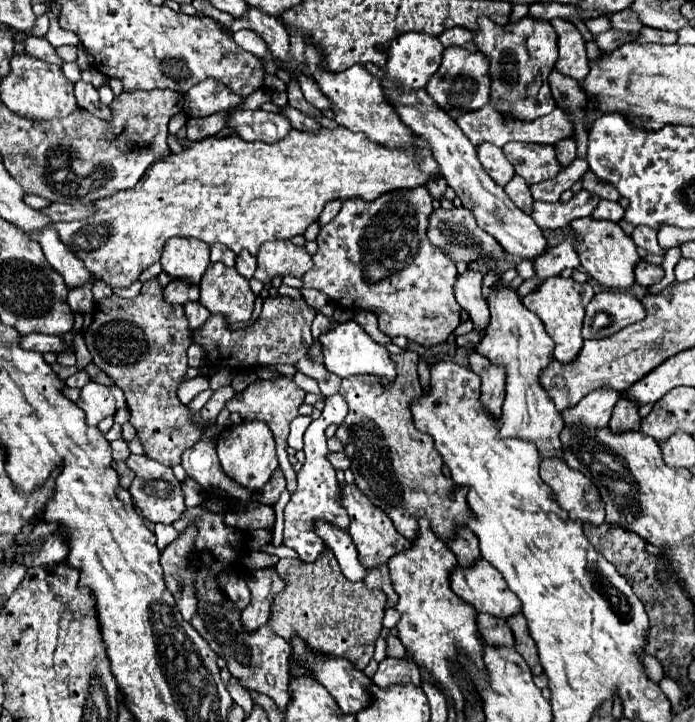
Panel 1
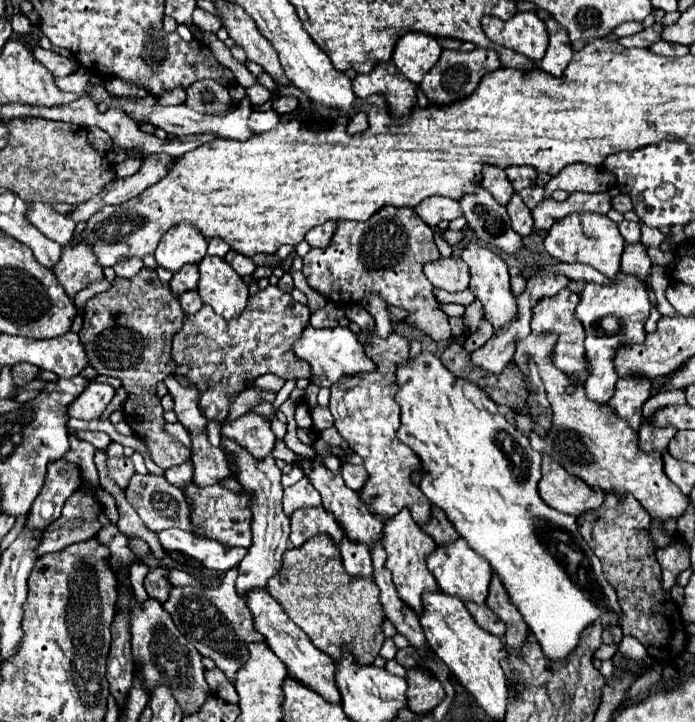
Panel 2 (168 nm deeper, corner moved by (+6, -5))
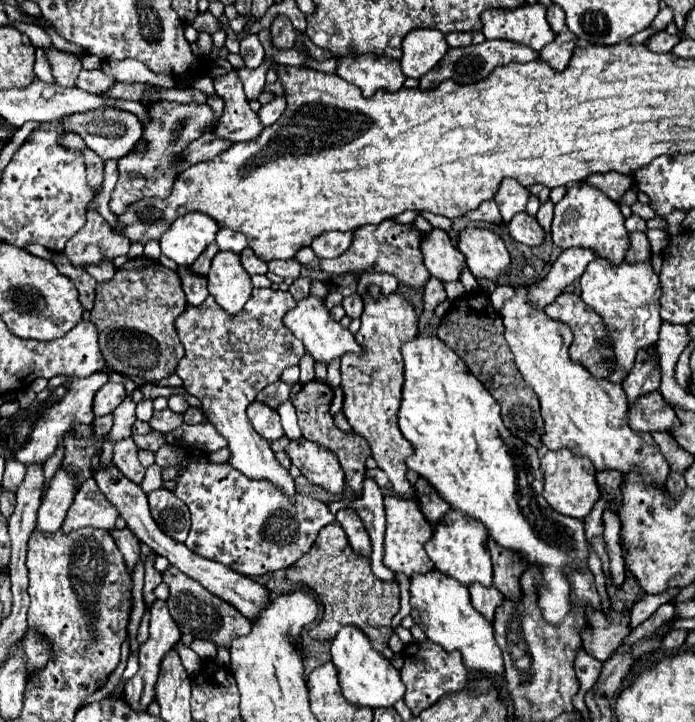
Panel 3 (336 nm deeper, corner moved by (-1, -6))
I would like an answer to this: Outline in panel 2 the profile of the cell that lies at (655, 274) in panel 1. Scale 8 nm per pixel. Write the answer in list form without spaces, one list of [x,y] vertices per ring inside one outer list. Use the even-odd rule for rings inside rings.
[[[627,243],[621,257],[621,271],[627,275],[635,275],[641,281],[647,281],[651,273],[651,261],[647,257],[647,247],[641,243]]]

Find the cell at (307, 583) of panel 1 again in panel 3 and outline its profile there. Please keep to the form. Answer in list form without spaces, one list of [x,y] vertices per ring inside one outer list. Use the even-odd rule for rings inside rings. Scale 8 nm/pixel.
[[[338,522],[320,530],[310,552],[306,552],[286,570],[286,580],[310,588],[324,606],[320,624],[308,630],[314,640],[330,642],[340,632],[340,628],[356,626],[368,636],[376,652],[382,652],[388,646],[388,638],[392,634],[390,622],[400,608],[400,588],[398,584],[384,584],[382,580],[376,580],[370,570],[370,560],[352,552],[348,538]]]

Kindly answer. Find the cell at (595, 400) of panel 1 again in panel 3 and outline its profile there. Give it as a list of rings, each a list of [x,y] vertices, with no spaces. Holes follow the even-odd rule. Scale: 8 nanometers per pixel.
[[[592,260],[580,278],[582,300],[588,308],[596,310],[598,316],[606,324],[606,336],[602,340],[608,342],[612,350],[614,368],[608,376],[610,382],[622,384],[622,380],[632,370],[636,352],[640,348],[648,348],[656,344],[660,332],[660,280],[654,274],[650,262],[648,264],[620,264],[612,268],[608,260]]]

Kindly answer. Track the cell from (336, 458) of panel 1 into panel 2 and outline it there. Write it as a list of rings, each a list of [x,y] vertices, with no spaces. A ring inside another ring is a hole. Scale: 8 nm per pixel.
[[[343,465],[341,467],[341,475],[345,479],[345,483],[353,489],[353,491],[359,491],[361,487],[365,487],[365,479],[367,479],[367,471],[363,465]]]

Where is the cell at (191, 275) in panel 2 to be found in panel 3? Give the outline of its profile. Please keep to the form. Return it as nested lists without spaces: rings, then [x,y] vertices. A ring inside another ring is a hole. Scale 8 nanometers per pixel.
[[[210,244],[210,246],[208,246],[208,248],[198,256],[198,260],[190,266],[190,270],[192,270],[194,274],[206,276],[208,270],[210,270],[210,262],[212,262],[212,258],[214,258],[216,252],[218,252],[218,246],[216,246],[216,244]]]

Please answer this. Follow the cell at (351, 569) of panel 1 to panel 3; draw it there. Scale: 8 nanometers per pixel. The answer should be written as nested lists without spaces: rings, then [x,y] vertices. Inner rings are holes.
[[[200,458],[192,462],[184,460],[180,466],[168,470],[172,472],[170,480],[180,472],[174,494],[190,508],[192,528],[184,544],[198,556],[222,562],[224,566],[244,576],[262,576],[292,566],[298,558],[302,558],[310,550],[310,546],[318,536],[318,530],[336,520],[336,516],[328,510],[324,502],[302,494],[288,498],[278,488],[274,488],[274,484],[268,484],[266,480],[248,480],[248,476],[236,472],[230,464],[210,464],[206,458]]]

